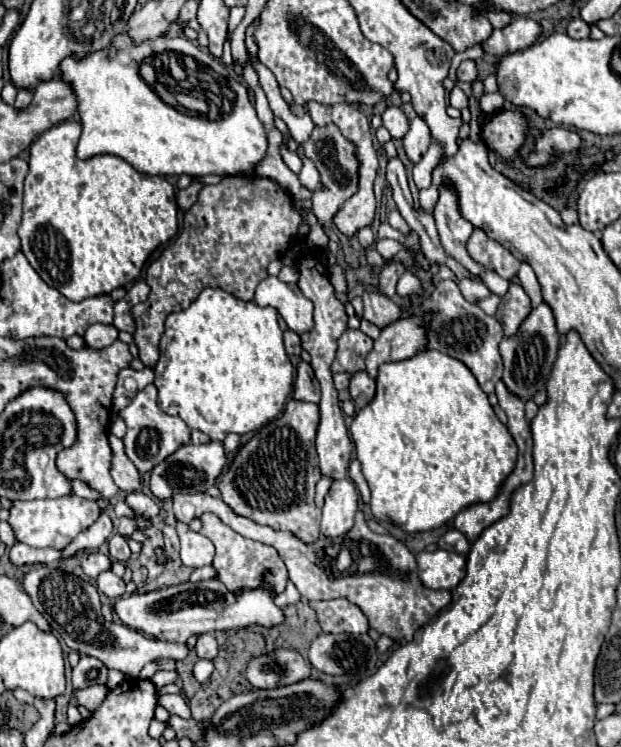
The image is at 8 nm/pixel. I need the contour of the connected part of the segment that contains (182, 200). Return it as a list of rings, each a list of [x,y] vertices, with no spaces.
[[[194,179],[194,183],[188,189],[182,189],[182,191],[176,193],[176,203],[178,203],[182,213],[186,213],[196,203],[196,197],[198,197],[200,189],[202,189],[202,183],[198,179]]]

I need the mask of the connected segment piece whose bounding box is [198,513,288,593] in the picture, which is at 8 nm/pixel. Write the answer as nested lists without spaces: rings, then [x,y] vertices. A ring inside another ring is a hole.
[[[202,513],[200,517],[202,529],[200,533],[204,537],[208,537],[214,547],[216,547],[216,555],[212,561],[212,567],[216,569],[216,577],[220,583],[226,585],[228,591],[238,591],[238,589],[260,589],[264,585],[272,587],[274,593],[282,593],[288,581],[288,569],[284,567],[284,561],[280,559],[278,551],[270,545],[252,541],[242,537],[240,533],[236,533],[232,527],[228,527],[218,515],[214,513]]]

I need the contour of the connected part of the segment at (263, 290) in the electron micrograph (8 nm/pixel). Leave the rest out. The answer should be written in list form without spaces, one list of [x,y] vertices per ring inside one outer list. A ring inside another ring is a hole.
[[[266,277],[256,289],[254,301],[260,307],[274,307],[286,325],[296,333],[304,333],[314,327],[312,301],[300,295],[296,285],[282,283],[278,277]]]

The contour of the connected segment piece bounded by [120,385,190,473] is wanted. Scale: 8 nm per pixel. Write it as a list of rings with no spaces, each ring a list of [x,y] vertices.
[[[146,385],[142,391],[138,391],[132,403],[120,411],[120,417],[126,421],[126,427],[128,427],[122,439],[126,455],[140,473],[150,471],[152,467],[156,467],[156,463],[162,463],[176,449],[190,443],[190,427],[180,417],[170,417],[158,407],[154,385]]]

